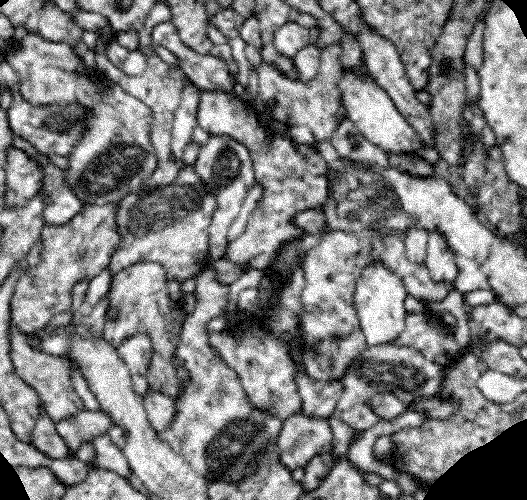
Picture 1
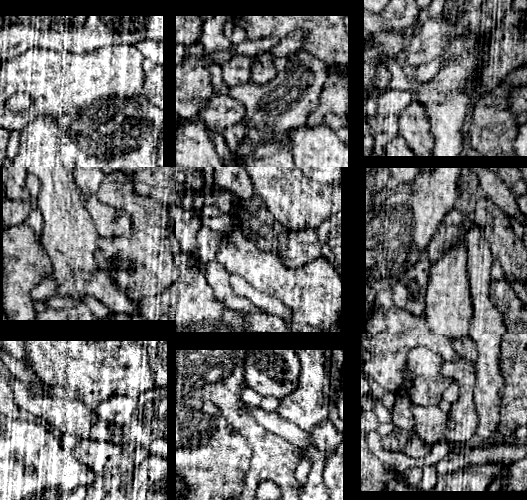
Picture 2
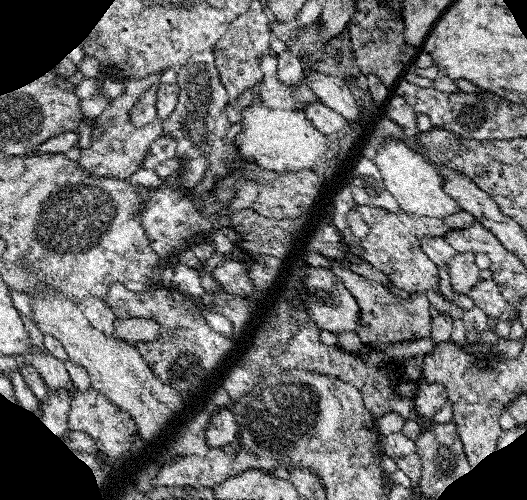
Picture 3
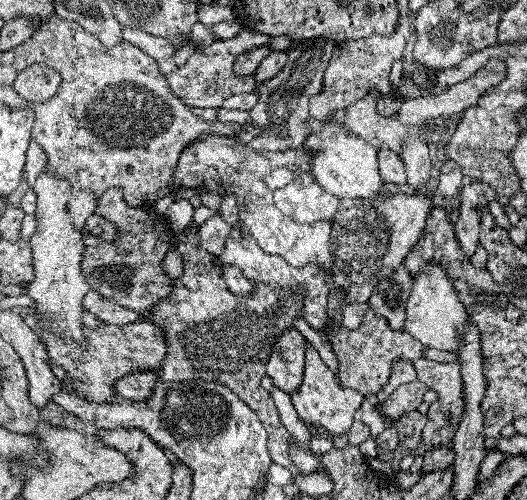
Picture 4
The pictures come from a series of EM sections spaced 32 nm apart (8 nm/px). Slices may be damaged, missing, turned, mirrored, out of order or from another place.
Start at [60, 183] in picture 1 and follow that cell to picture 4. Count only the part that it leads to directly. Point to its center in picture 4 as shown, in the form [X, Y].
[135, 387]

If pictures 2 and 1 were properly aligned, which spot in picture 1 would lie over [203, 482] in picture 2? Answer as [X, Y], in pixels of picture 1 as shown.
[91, 110]

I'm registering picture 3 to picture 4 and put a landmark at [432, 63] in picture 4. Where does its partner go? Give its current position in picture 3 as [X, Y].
[293, 2]

